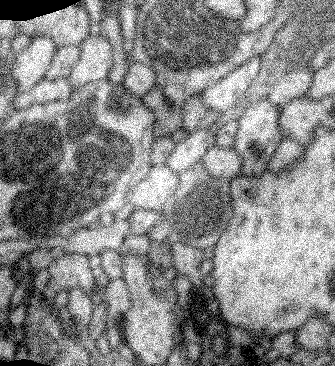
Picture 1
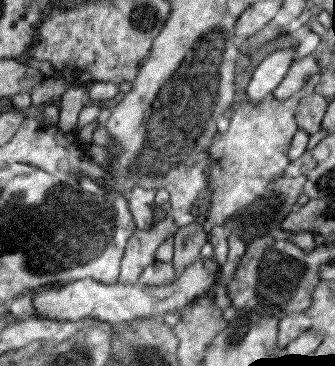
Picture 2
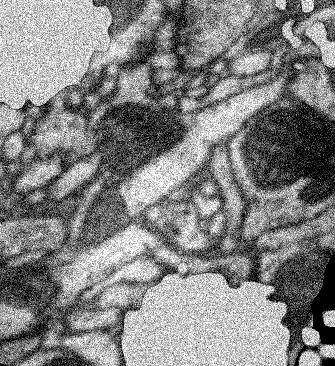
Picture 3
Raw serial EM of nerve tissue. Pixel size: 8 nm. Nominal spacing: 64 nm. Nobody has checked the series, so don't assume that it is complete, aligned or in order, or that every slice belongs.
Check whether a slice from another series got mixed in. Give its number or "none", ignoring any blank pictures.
1

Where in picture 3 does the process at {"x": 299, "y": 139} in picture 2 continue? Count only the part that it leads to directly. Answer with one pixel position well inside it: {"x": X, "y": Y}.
{"x": 11, "y": 148}

